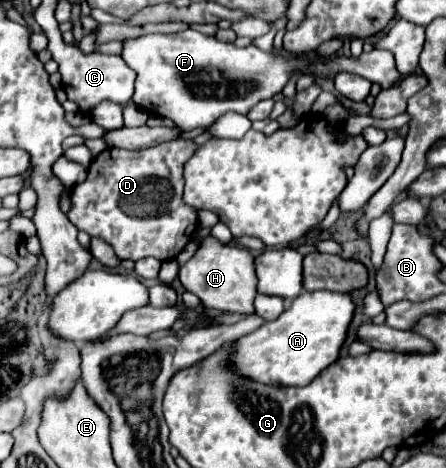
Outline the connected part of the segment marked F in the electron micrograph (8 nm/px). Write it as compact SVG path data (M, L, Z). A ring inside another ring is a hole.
M192 29L172 33L172 35L144 35L138 39L124 41L122 59L138 73L136 91L134 91L132 101L136 105L140 105L150 115L158 115L158 117L164 115L164 117L172 119L184 131L190 131L196 127L208 127L208 125L216 123L228 111L248 115L248 111L258 101L264 101L264 99L274 97L276 93L282 93L284 85L290 81L292 73L296 73L296 71L300 71L302 75L312 75L312 77L322 77L322 79L332 79L338 73L354 73L354 75L368 79L370 83L378 83L382 89L394 85L400 79L400 73L394 63L394 55L390 51L374 49L370 53L362 53L356 59L354 57L334 57L332 61L322 63L320 57L304 57L304 55L300 57L300 55L280 53L280 51L262 51L254 45L242 49L242 47L236 47L234 43L224 43L212 35L204 35L204 33L198 33Z

